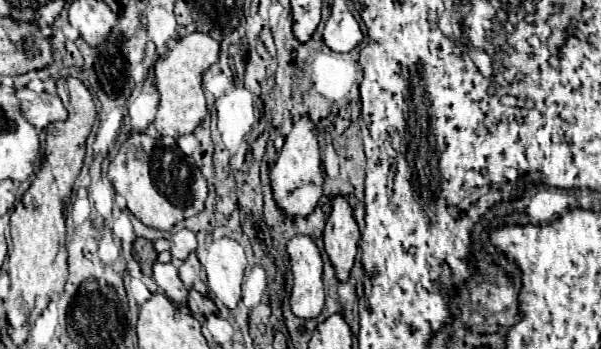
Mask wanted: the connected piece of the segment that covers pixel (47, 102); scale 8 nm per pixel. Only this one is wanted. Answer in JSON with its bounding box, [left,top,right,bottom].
[17,87,67,129]

